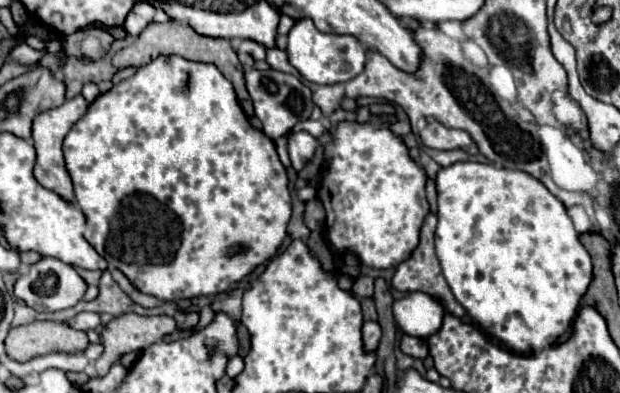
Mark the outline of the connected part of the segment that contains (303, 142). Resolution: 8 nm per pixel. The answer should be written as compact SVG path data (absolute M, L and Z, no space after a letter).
M307 131L289 133L289 157L295 171L301 171L307 165L307 161L311 161L315 149L317 149L317 139Z

